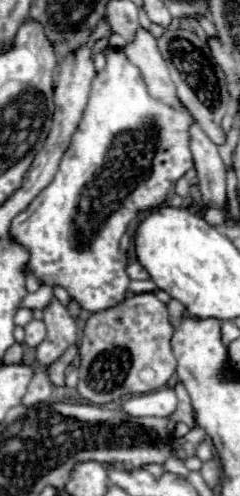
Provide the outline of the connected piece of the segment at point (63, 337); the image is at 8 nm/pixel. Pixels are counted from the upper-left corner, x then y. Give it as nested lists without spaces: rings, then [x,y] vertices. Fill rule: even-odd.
[[[57,298],[43,308],[43,322],[47,326],[47,338],[37,346],[37,362],[53,364],[69,344],[77,342],[77,324]]]

